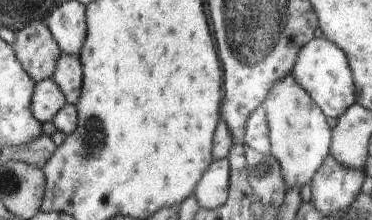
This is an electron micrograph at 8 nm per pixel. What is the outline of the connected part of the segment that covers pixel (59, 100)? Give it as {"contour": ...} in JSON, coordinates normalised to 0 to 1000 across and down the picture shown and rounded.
{"contour":[[[129,355],[118,368],[94,373],[94,432],[86,441],[86,518],[105,555],[137,555],[180,473],[172,414],[153,377]]]}

